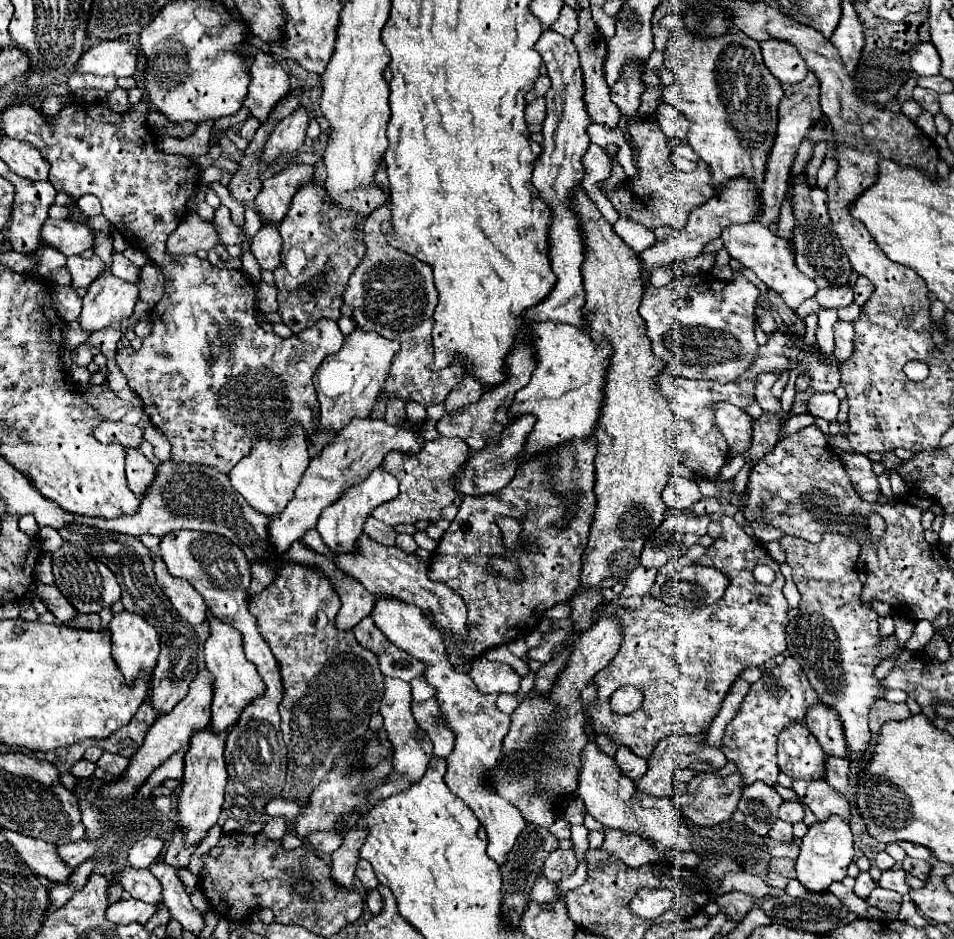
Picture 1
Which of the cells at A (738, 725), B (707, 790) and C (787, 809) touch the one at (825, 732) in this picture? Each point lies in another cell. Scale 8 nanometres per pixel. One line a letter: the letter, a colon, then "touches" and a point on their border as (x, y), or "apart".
A: touches (807, 709)
B: apart
C: apart

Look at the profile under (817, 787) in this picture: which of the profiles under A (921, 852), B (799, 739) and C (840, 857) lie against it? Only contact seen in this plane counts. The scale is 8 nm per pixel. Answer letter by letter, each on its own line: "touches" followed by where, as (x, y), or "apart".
A: apart
B: touches (809, 780)
C: touches (832, 816)

